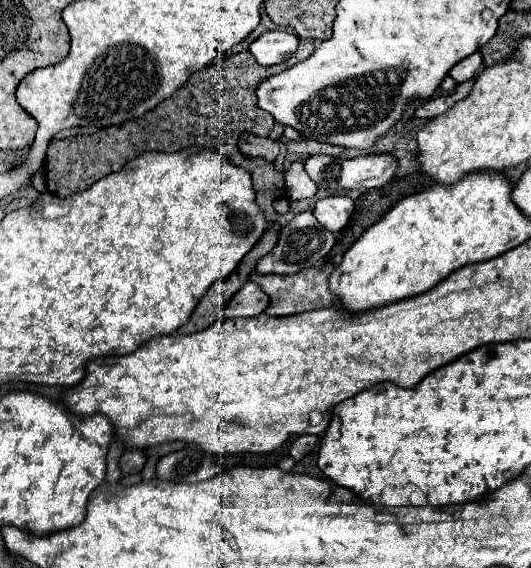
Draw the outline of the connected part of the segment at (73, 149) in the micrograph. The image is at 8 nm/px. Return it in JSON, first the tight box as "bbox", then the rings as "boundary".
{"bbox":[45,51,287,199],"boundary":[[[241,51],[209,69],[201,69],[195,75],[191,75],[189,81],[167,99],[167,115],[165,115],[165,103],[161,103],[139,119],[131,119],[121,125],[99,129],[95,135],[77,135],[77,137],[51,141],[47,149],[47,159],[45,159],[45,177],[47,177],[49,193],[57,197],[69,197],[77,191],[83,191],[91,183],[99,181],[101,177],[119,171],[125,163],[143,155],[145,151],[171,153],[185,147],[203,147],[203,149],[219,151],[233,165],[239,165],[245,171],[249,171],[255,191],[285,193],[285,195],[275,195],[275,199],[287,197],[285,175],[277,173],[273,163],[265,159],[247,157],[237,149],[237,139],[243,131],[253,135],[271,133],[271,123],[275,121],[271,113],[257,107],[255,89],[259,87],[261,81],[265,81],[267,77],[283,69],[285,69],[285,63],[263,67],[255,61],[255,57],[251,57],[249,51]]]}

